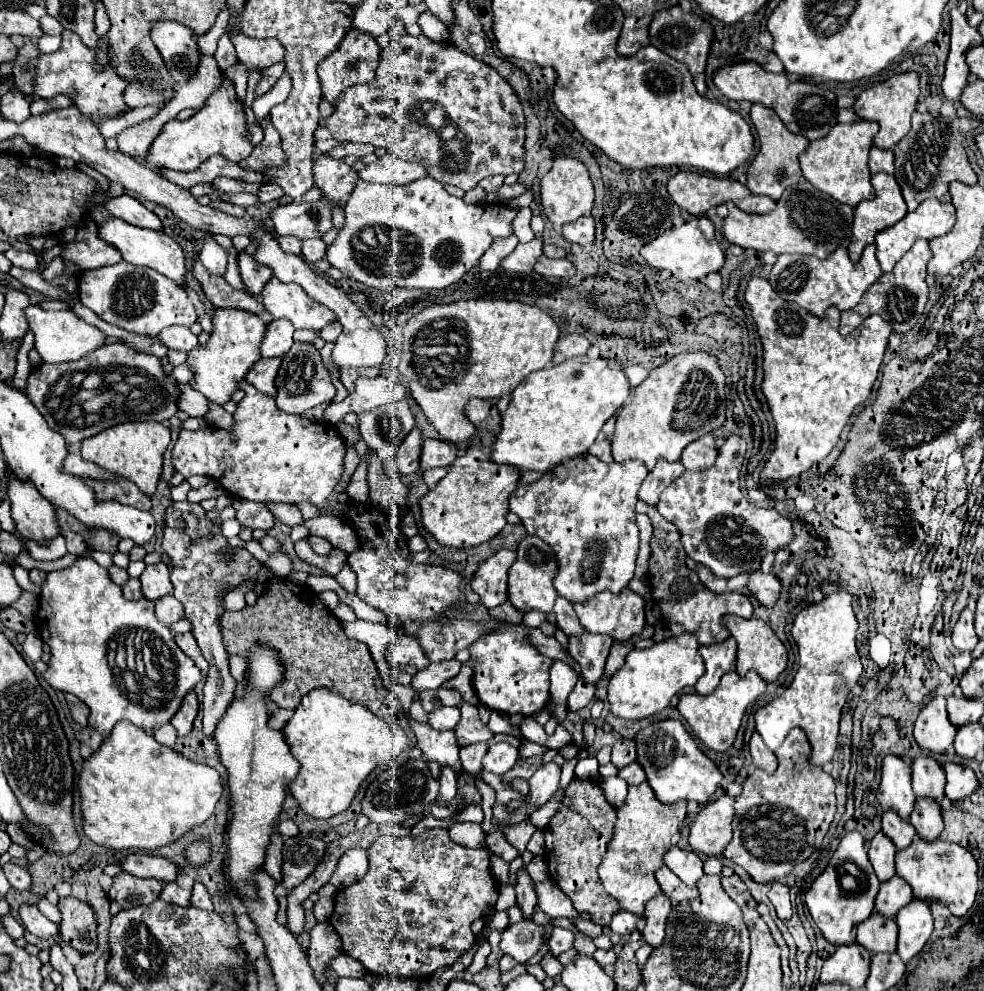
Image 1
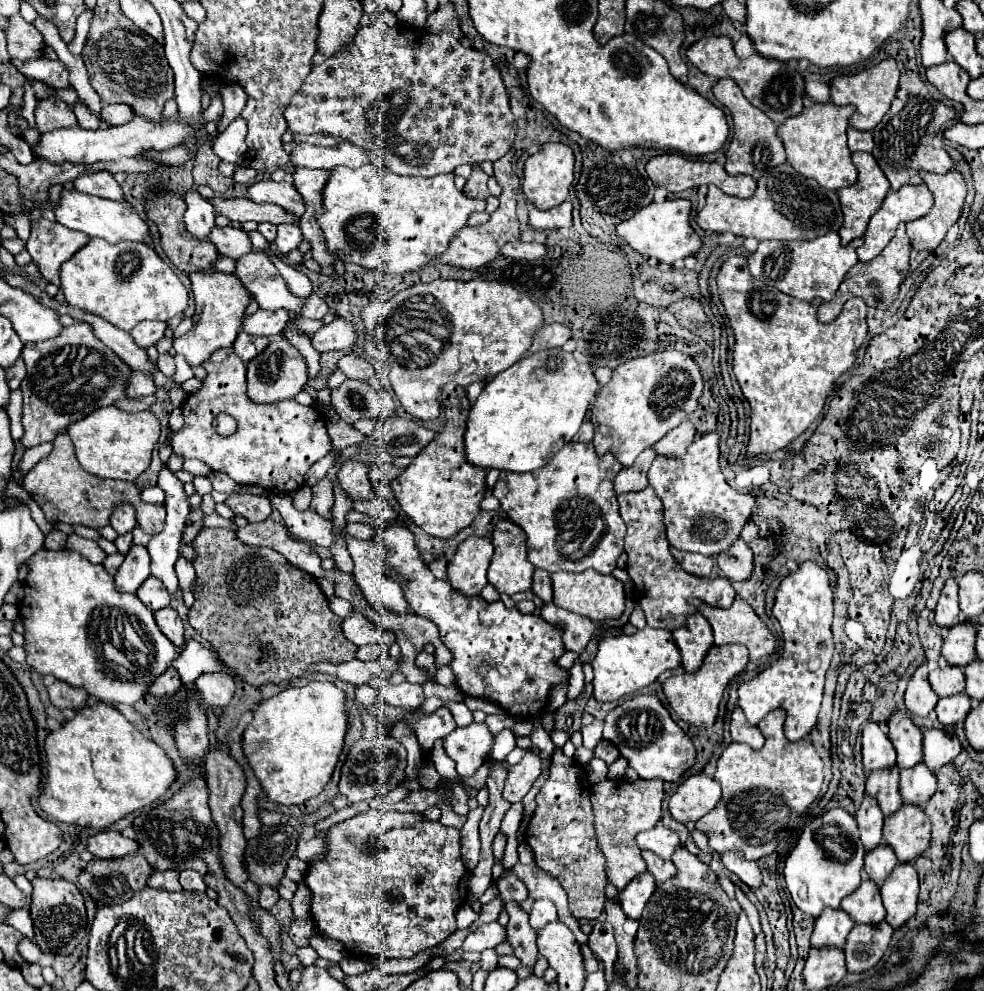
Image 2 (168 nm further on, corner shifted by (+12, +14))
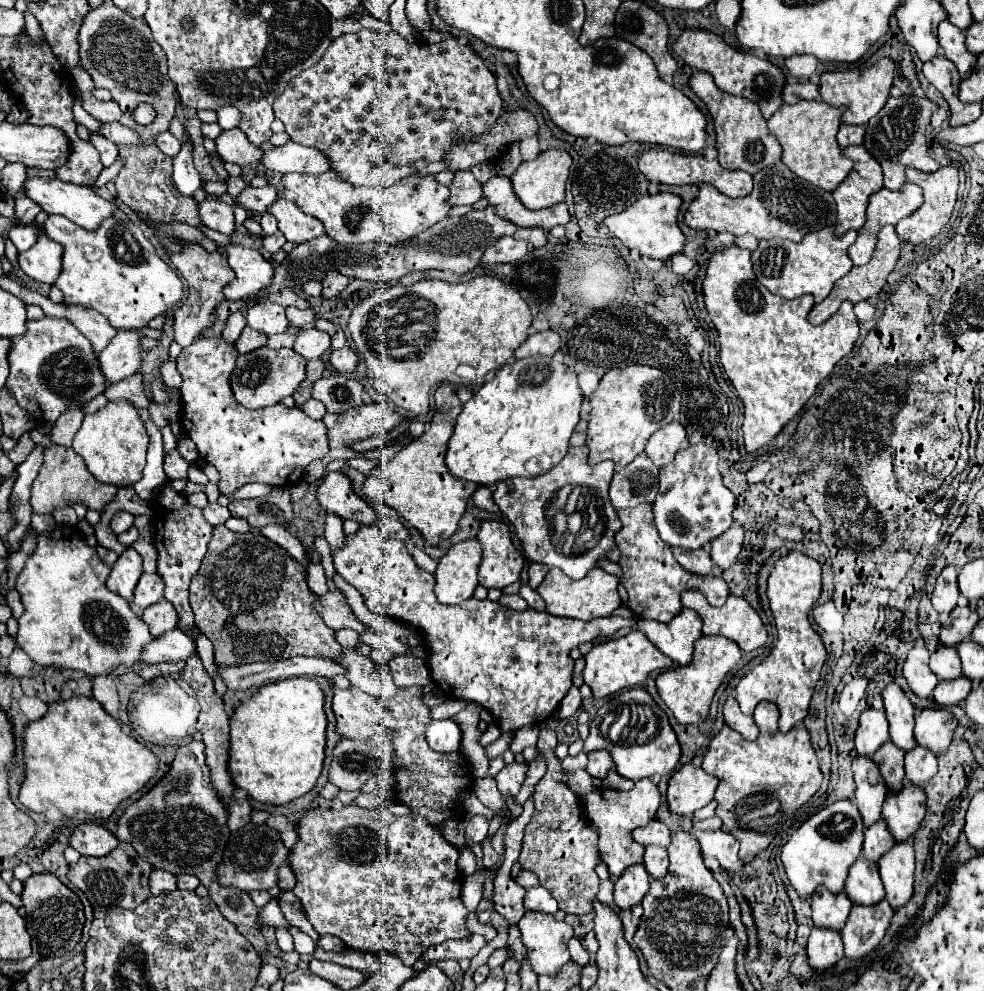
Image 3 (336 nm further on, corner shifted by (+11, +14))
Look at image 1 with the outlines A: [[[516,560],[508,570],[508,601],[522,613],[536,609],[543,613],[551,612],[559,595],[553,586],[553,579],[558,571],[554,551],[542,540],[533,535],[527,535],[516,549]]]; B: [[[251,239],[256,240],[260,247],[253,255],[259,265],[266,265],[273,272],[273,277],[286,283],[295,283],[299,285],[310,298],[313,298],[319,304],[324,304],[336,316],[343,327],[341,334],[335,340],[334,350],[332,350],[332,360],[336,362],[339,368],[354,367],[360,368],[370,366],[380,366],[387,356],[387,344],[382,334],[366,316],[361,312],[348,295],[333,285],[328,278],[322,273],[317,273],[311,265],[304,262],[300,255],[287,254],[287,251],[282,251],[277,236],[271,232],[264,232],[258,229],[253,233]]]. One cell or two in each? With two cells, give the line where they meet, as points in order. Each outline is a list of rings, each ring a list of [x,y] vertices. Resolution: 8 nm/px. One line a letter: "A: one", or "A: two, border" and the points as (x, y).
A: one
B: one

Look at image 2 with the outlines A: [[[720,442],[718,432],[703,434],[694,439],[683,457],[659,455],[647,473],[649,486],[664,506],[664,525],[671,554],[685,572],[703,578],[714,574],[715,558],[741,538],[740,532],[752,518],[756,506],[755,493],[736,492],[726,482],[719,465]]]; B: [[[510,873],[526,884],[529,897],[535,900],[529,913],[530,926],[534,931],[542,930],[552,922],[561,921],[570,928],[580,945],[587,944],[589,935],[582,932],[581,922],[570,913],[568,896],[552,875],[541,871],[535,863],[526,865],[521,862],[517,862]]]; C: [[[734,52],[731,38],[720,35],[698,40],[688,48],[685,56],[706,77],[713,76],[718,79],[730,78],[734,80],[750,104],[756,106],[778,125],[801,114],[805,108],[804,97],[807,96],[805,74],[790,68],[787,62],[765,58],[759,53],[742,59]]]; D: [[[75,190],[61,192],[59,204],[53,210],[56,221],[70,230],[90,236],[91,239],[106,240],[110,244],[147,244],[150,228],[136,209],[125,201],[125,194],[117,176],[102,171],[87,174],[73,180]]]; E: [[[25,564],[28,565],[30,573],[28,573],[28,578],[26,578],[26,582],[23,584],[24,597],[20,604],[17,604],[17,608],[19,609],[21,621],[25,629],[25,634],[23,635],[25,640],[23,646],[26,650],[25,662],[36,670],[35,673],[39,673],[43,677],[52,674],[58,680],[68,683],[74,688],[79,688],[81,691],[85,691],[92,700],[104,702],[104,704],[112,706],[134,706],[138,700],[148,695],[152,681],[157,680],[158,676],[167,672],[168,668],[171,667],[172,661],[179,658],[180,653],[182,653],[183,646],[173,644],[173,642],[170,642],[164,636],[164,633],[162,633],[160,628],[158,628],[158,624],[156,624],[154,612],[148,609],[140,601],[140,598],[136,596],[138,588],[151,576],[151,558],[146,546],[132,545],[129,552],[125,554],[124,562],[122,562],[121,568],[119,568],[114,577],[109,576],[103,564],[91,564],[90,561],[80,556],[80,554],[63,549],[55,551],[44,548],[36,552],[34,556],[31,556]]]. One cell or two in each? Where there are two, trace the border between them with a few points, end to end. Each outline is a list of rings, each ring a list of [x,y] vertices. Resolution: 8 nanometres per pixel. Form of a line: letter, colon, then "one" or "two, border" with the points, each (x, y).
A: two, border (671, 547), (708, 555), (714, 559)
B: two, border (535, 901), (541, 898), (548, 899), (554, 905), (559, 920)
C: one
D: two, border (75, 190), (112, 200), (124, 200)
E: two, border (114, 577), (113, 584), (117, 588), (124, 592), (135, 593)

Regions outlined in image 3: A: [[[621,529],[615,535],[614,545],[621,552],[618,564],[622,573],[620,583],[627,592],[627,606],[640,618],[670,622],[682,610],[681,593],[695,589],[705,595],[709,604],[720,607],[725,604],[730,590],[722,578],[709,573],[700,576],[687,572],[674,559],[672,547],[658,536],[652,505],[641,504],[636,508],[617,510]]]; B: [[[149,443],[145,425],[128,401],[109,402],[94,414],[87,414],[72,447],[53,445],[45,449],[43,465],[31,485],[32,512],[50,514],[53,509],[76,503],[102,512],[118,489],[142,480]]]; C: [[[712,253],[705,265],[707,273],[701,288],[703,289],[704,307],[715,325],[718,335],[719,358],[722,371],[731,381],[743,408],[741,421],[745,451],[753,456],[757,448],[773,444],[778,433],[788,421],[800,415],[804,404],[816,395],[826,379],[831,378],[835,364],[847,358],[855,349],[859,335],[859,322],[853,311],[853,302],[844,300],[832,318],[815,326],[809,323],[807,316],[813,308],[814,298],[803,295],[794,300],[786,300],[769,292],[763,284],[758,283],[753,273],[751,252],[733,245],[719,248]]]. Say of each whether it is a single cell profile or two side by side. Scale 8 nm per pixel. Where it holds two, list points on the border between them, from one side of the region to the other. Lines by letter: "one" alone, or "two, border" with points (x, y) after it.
A: one
B: two, border (72, 447), (82, 459), (85, 468), (95, 478), (103, 483), (110, 483), (117, 489)
C: one

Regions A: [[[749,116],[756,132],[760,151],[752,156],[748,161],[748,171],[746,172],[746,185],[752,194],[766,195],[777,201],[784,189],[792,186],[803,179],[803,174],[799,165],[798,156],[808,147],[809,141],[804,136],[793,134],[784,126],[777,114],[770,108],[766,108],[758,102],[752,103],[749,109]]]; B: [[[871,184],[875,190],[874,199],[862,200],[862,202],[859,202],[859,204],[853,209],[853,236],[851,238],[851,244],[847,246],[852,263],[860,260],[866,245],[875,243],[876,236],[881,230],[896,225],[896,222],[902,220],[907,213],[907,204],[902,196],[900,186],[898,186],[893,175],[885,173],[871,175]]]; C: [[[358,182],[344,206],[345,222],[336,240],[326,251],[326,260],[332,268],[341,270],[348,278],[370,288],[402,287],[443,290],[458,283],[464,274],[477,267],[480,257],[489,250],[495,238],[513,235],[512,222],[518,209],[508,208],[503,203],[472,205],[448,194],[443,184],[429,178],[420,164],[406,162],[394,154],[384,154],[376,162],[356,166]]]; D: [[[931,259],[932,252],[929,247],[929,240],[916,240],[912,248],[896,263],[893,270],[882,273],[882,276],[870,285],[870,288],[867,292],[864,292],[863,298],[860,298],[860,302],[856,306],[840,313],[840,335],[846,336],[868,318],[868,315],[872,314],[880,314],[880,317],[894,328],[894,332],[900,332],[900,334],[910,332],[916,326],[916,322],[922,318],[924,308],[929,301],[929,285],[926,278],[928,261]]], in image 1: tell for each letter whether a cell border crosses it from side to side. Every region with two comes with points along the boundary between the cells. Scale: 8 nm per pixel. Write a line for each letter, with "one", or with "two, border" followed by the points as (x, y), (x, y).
A: one
B: one
C: two, border (426, 175), (414, 181), (398, 185), (359, 179)
D: one

